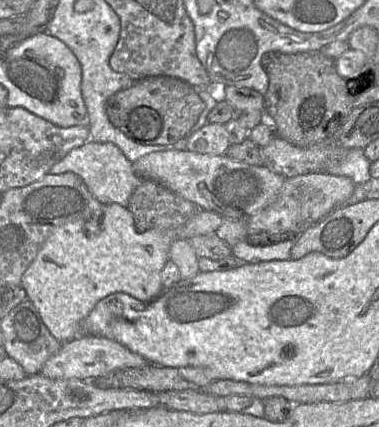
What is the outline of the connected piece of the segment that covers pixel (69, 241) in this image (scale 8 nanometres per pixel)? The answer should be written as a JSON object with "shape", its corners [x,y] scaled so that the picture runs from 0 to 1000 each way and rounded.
{"shape":[[[306,475],[274,478],[269,506],[203,513],[148,534],[108,576],[92,607],[55,651],[77,700],[100,726],[132,780],[164,806],[219,785],[214,754],[232,740],[259,705],[298,686],[332,686],[369,705],[406,700],[427,679],[422,639],[446,609],[446,583],[464,562],[496,562],[512,553],[565,546],[586,508],[562,494],[525,492],[485,527],[464,536],[404,534],[364,543],[348,499]]]}

